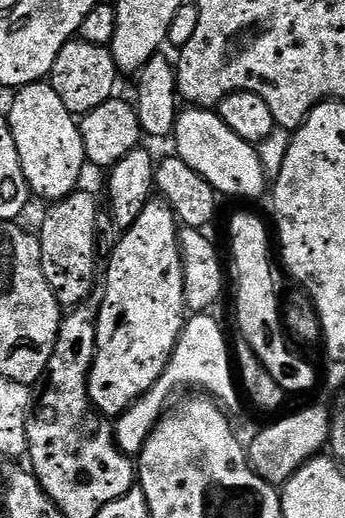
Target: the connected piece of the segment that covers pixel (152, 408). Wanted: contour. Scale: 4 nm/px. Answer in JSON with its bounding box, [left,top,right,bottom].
[116,313,239,457]

